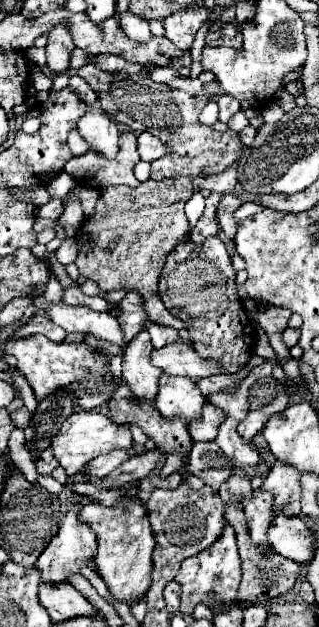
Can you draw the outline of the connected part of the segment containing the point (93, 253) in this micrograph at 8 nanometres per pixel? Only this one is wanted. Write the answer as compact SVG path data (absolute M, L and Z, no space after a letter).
M170 177L162 181L148 179L130 189L124 185L104 189L96 203L94 215L84 219L76 231L80 253L76 267L80 275L92 279L102 291L134 291L144 299L144 309L150 323L184 329L184 323L168 313L158 297L158 277L166 263L166 255L184 241L188 233L188 219L184 205L178 205L192 197L194 187L190 177Z

